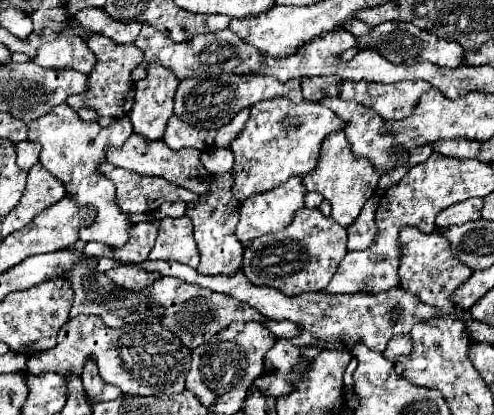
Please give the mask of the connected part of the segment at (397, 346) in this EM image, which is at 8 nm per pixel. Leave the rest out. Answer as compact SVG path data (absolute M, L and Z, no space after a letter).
M396 336L396 338L390 340L388 348L384 350L384 356L394 362L394 360L398 360L398 356L410 354L410 350L412 350L412 340L410 340L410 336Z

